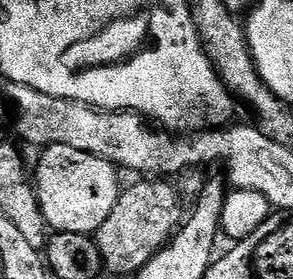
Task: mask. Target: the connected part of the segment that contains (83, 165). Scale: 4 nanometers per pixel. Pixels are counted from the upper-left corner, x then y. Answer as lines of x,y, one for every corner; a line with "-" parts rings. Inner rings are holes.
47,145
41,153
42,158
38,161
38,170
33,170
32,180
38,190
38,202
47,226
59,233
97,233
100,223
112,215
112,207
116,207
116,199
122,194
123,186
118,185
119,170
96,155
88,155
88,151
76,151
76,147

